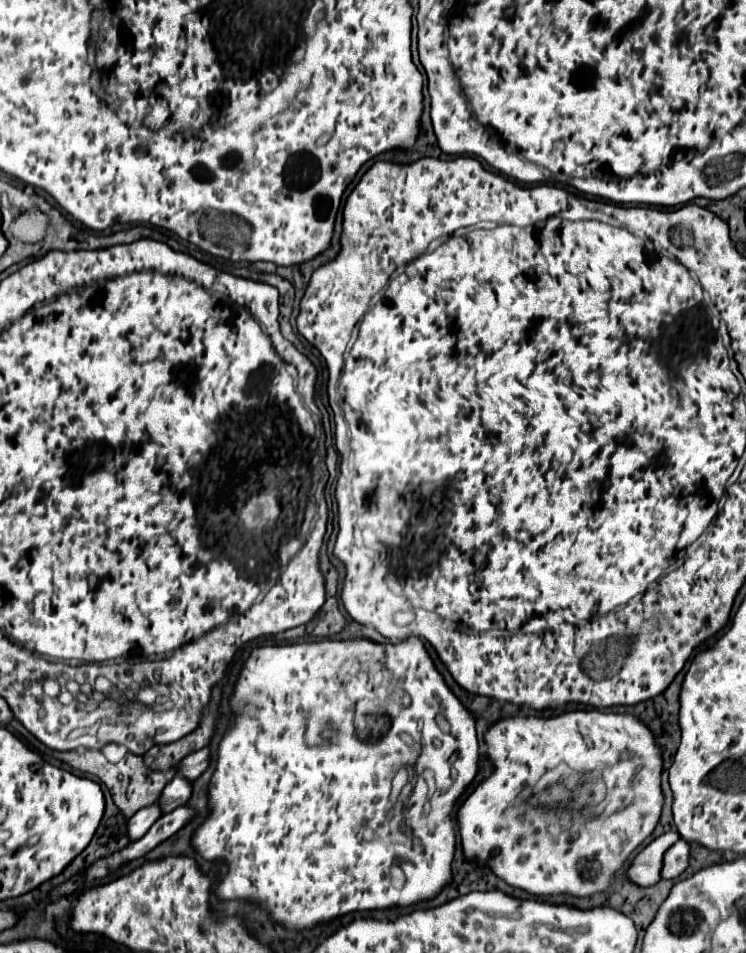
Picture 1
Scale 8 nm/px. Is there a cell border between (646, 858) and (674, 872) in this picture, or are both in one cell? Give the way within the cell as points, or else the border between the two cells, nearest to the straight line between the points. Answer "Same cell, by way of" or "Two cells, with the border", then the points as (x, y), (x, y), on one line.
Two cells, with the border (661, 879), (660, 872), (662, 871), (662, 860), (664, 854), (666, 853), (666, 850), (669, 850), (681, 837)

